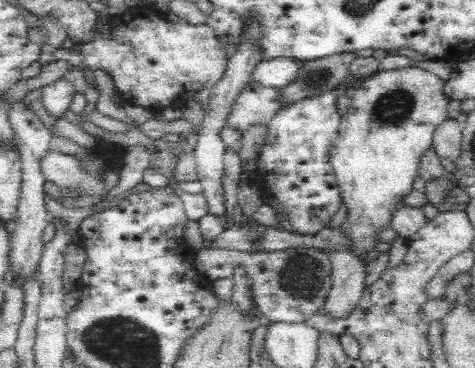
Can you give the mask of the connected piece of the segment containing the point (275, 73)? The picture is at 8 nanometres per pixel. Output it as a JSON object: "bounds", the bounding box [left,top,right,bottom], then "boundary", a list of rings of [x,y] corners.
{"bounds":[251,57,299,88],"boundary":[[[285,57],[262,59],[255,65],[255,69],[251,73],[251,80],[261,86],[279,88],[295,79],[297,69],[299,69],[297,60]]]}

